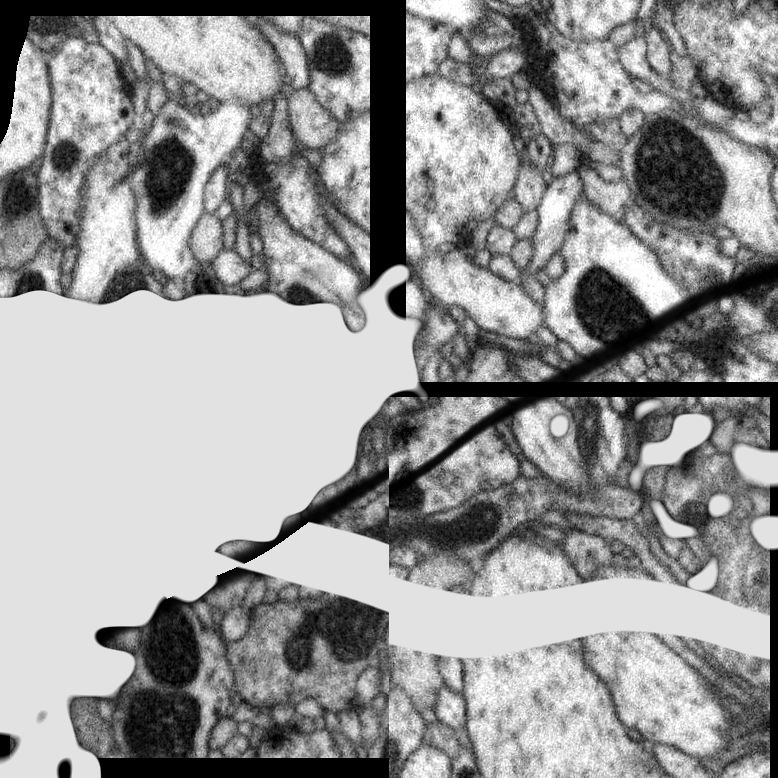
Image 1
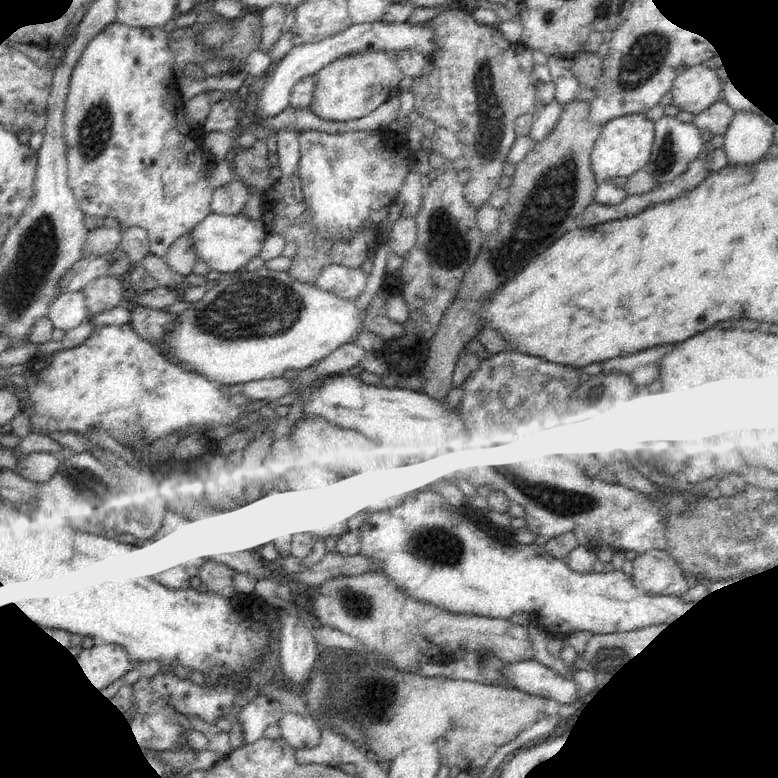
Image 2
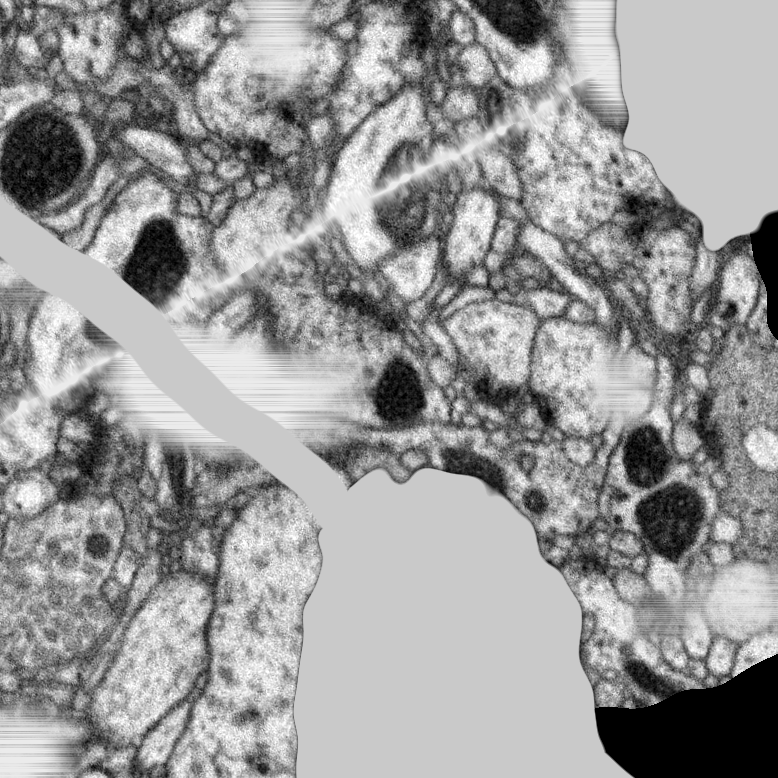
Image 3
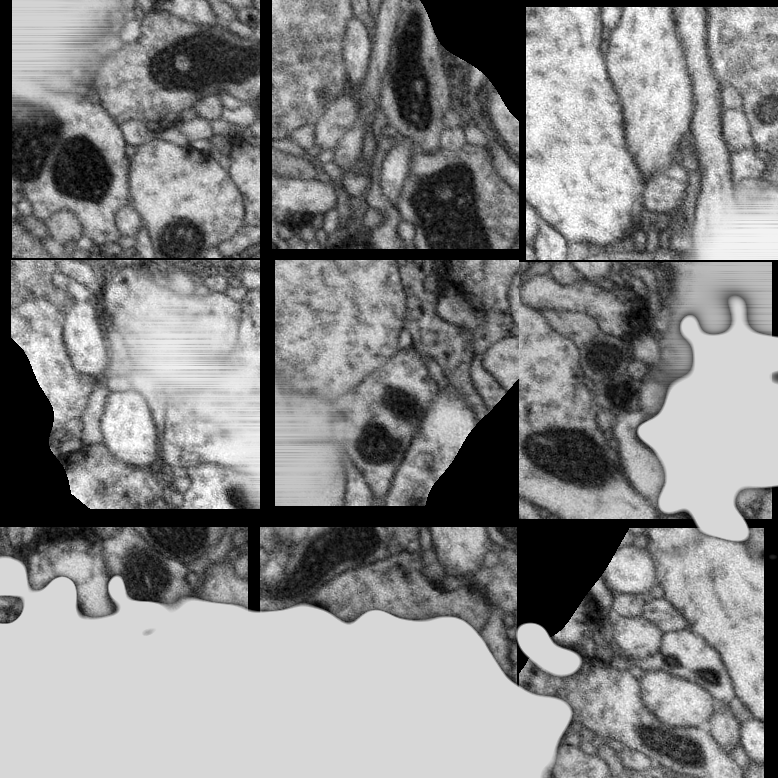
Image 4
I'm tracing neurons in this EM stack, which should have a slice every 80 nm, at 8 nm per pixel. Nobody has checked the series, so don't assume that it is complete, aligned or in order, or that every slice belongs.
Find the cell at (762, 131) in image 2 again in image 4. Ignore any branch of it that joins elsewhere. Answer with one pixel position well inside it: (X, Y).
(629, 569)

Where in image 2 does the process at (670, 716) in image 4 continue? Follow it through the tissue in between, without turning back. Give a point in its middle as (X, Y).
(624, 147)

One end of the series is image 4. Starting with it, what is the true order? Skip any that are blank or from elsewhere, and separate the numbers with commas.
4, 1, 3, 2

